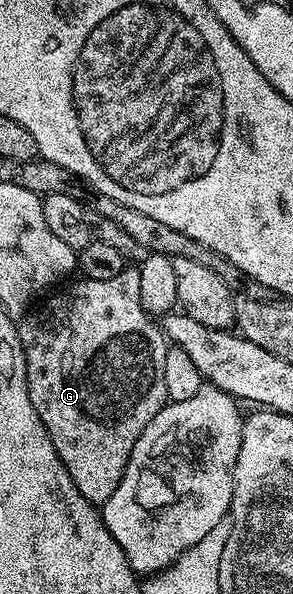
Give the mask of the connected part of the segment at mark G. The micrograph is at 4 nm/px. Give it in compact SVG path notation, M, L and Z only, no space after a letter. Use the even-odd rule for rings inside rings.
M125 268L117 276L112 276L110 280L83 278L78 281L72 286L65 287L60 294L53 295L44 306L36 305L34 309L18 319L17 325L27 365L29 400L33 400L33 408L37 408L37 416L41 416L41 424L45 424L45 428L53 440L53 448L57 448L57 456L61 456L73 484L77 484L77 492L81 492L81 496L85 496L85 500L102 504L109 500L109 496L113 496L113 492L117 492L117 484L121 484L121 476L129 464L133 444L137 444L137 440L141 436L141 432L145 432L149 420L153 420L153 416L157 416L157 412L161 412L161 408L169 401L165 392L165 352L169 342L162 329L156 323L155 326L151 323L154 322L152 315L148 314L141 304L141 276L138 269Z

